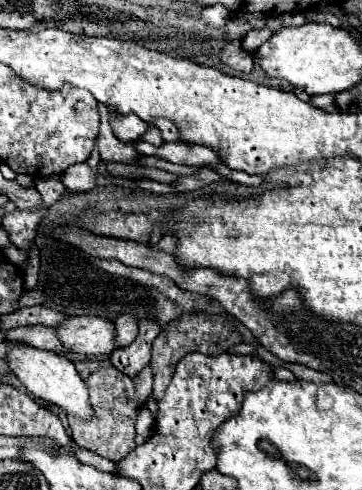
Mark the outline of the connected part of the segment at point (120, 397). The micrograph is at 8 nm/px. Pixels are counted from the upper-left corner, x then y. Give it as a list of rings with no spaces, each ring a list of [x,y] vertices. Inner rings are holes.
[[[99,367],[87,379],[85,385],[89,389],[89,403],[93,405],[93,417],[89,421],[81,421],[75,415],[67,415],[71,427],[71,439],[89,451],[95,451],[101,457],[111,461],[121,461],[133,447],[135,439],[135,421],[137,413],[145,407],[135,397],[135,387],[129,377],[125,377],[115,367]]]

